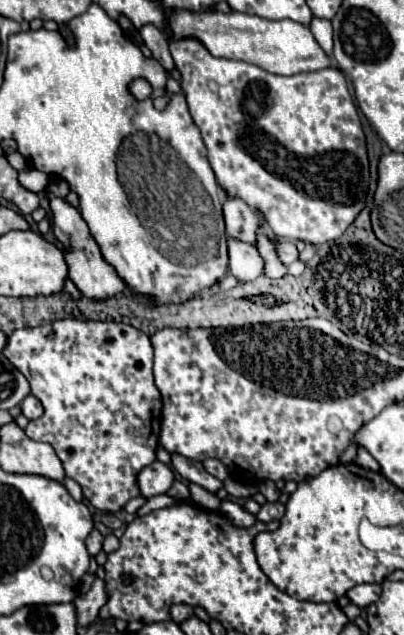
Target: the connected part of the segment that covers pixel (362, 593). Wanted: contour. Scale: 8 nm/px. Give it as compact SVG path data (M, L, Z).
M361 584L349 590L347 597L352 603L364 608L372 604L374 600L378 600L381 591L382 588L379 584Z

